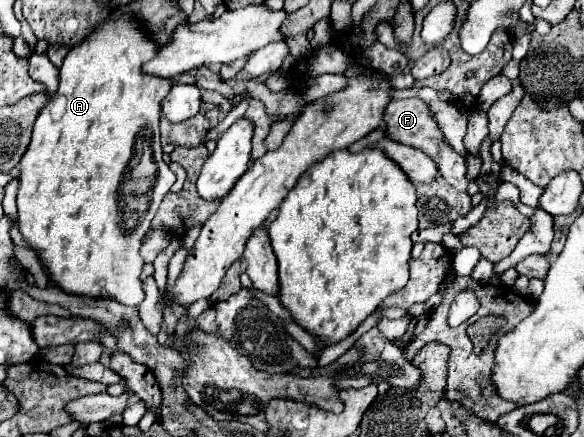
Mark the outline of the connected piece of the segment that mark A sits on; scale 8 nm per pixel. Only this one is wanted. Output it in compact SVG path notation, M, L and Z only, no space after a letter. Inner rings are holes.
M132 16L102 22L86 42L68 52L60 68L58 92L38 114L32 142L20 160L22 174L18 186L18 230L26 246L36 252L40 264L46 268L50 282L66 294L108 298L132 307L144 300L140 282L144 266L140 256L142 240L152 226L162 198L176 182L174 172L162 160L158 128L160 100L170 92L172 80L142 72L142 64L154 56L158 46L138 26L140 22ZM132 156L134 166L128 166ZM128 180L134 190L124 190ZM140 180L142 192L146 192L142 198L136 196Z

